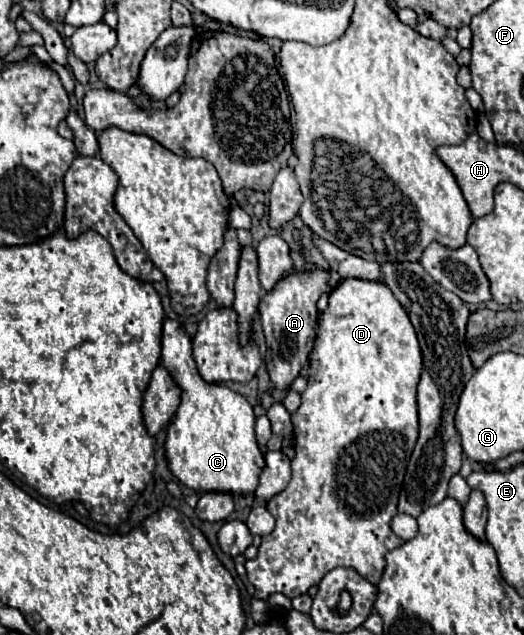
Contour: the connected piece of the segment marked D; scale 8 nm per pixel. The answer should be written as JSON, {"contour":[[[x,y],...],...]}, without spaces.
{"contour":[[[344,279],[342,285],[330,291],[328,307],[322,315],[318,315],[318,335],[310,353],[310,369],[308,369],[308,387],[302,393],[302,405],[292,413],[292,427],[294,427],[294,459],[292,459],[292,479],[288,487],[272,497],[266,507],[276,517],[274,531],[262,539],[262,545],[258,547],[258,555],[252,561],[246,561],[246,575],[248,581],[256,587],[254,597],[268,599],[272,593],[282,593],[290,599],[304,595],[310,587],[318,585],[320,579],[336,569],[336,567],[354,567],[364,579],[370,583],[378,583],[382,579],[382,569],[386,567],[386,553],[390,549],[396,549],[398,545],[404,545],[404,541],[392,531],[392,519],[398,513],[398,495],[402,491],[402,481],[406,473],[406,463],[410,459],[410,453],[416,445],[419,432],[418,411],[416,411],[416,385],[420,381],[422,371],[422,351],[414,333],[414,327],[410,325],[410,319],[406,317],[406,311],[402,305],[398,305],[398,299],[390,293],[390,289],[384,283],[372,283],[362,279]]]}

